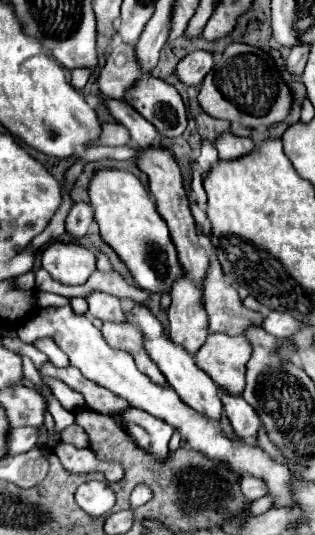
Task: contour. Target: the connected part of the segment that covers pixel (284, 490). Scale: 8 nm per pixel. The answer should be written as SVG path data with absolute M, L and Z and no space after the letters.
M70 304L66 306L50 306L44 310L36 310L20 328L18 328L18 338L22 342L34 342L38 338L52 338L58 348L62 352L68 354L70 364L76 366L88 380L112 390L114 394L122 396L128 400L130 406L146 410L162 420L166 420L168 424L172 424L174 428L178 428L182 432L182 438L186 438L186 444L196 450L206 454L208 458L218 458L222 462L228 462L228 466L238 472L240 476L244 474L252 474L256 478L262 478L268 482L268 492L276 498L274 508L280 506L294 506L298 510L298 506L292 500L292 490L290 490L290 470L284 468L282 464L278 464L276 460L268 458L260 448L252 446L250 442L232 442L228 436L224 436L220 432L220 428L212 426L210 422L206 422L204 418L198 416L198 412L194 412L192 408L188 408L172 388L162 388L158 384L154 384L152 380L148 380L148 376L144 376L132 356L128 352L122 350L114 350L106 344L102 332L92 324L92 320L86 314L76 314L72 310Z

